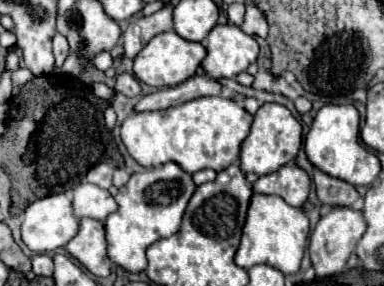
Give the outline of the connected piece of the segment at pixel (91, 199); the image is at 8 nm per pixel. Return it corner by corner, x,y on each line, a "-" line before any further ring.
87,174
85,175
85,179
73,189
73,213
75,213
79,219
91,217
91,219
97,219
97,221
105,221
105,217
107,217
111,211
115,211
115,207
117,207
117,203
115,203
115,199
111,197
111,193
109,193
107,189
101,189
101,187
89,183
89,181
87,181

